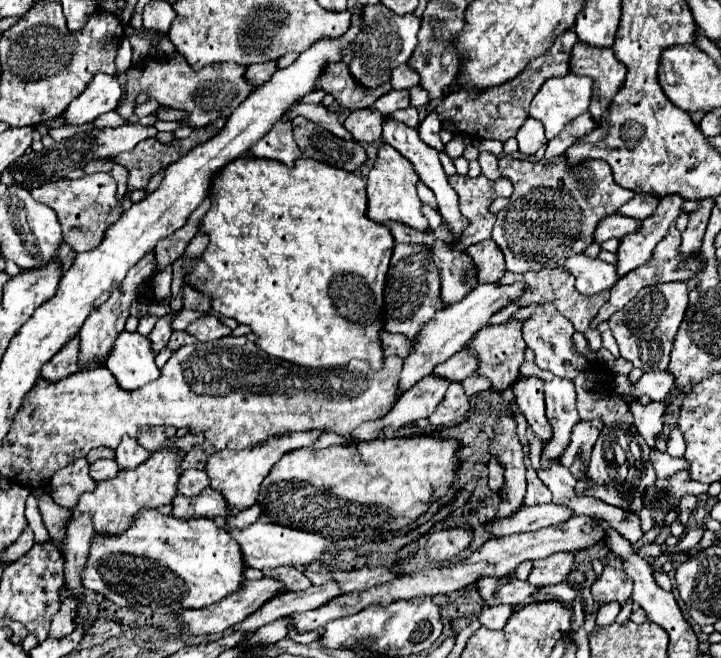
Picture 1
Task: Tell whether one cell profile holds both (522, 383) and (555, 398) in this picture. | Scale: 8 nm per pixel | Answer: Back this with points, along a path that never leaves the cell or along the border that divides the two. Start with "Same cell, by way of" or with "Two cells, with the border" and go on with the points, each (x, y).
Two cells, with the border (543, 442), (547, 442), (551, 438), (551, 435), (553, 435), (553, 430), (550, 421), (548, 420), (548, 417), (545, 413), (545, 382)

